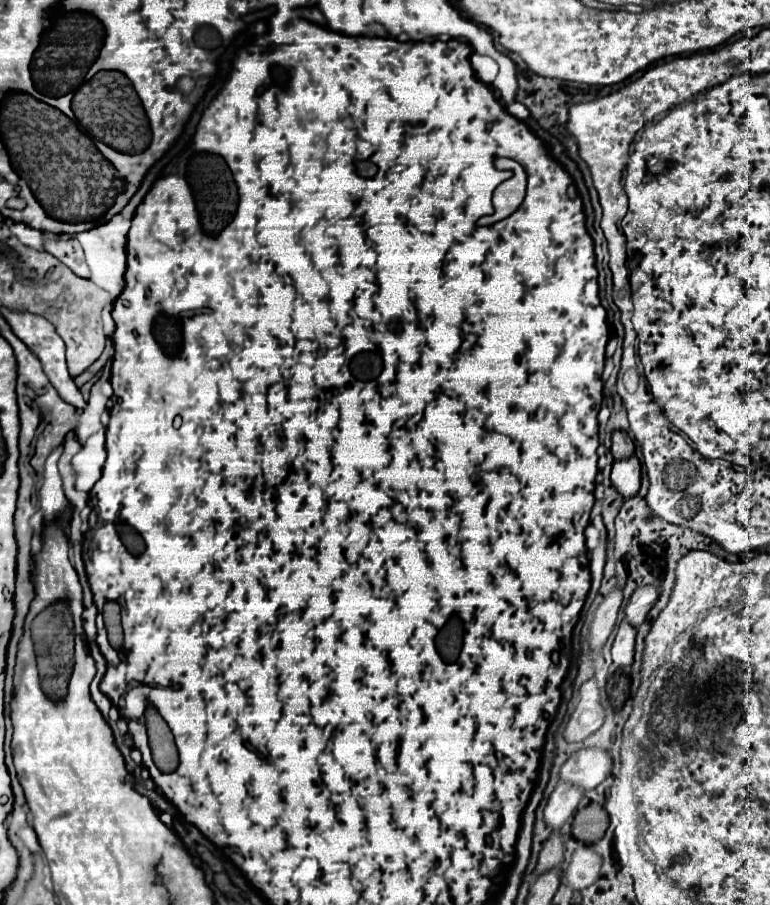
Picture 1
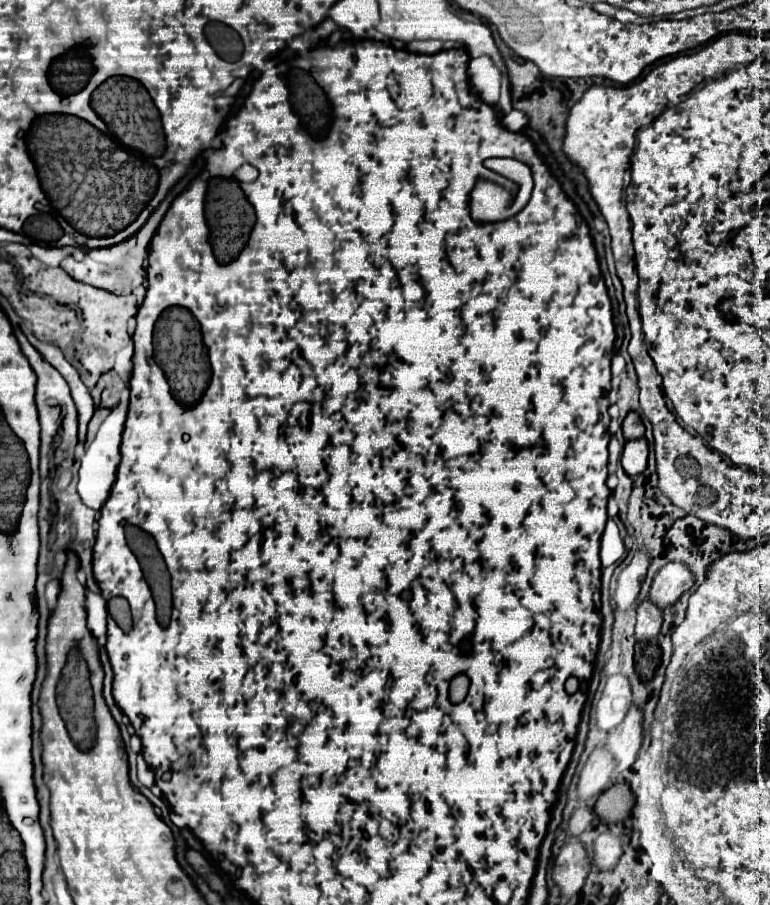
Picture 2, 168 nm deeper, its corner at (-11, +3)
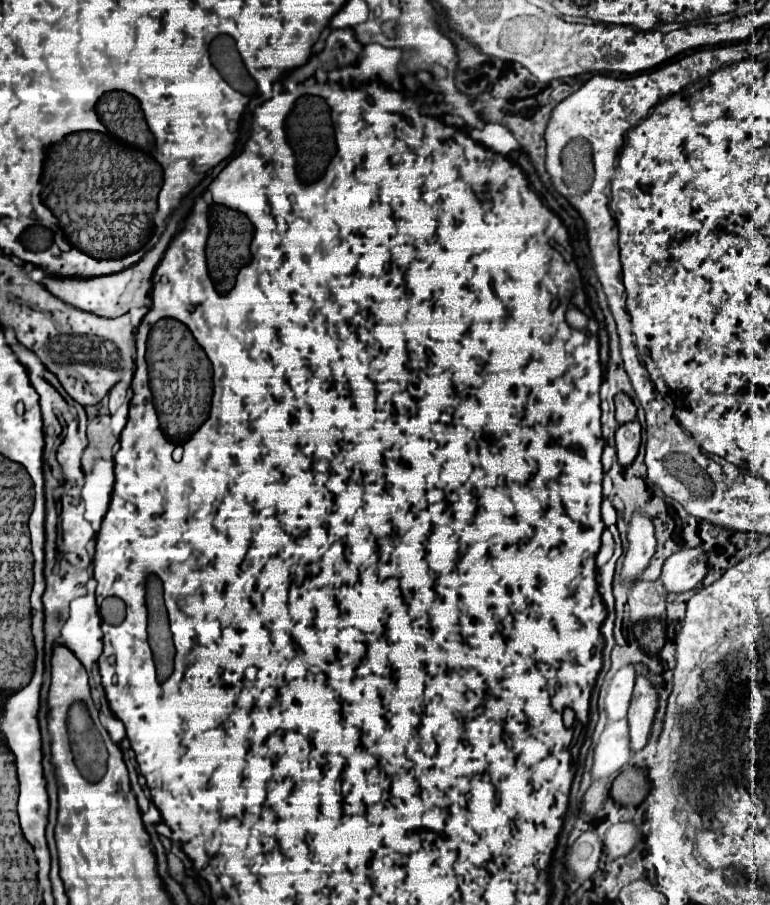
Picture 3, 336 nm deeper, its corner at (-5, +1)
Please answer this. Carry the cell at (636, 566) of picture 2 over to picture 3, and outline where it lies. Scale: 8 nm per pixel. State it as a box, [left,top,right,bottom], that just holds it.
[622,512,656,580]

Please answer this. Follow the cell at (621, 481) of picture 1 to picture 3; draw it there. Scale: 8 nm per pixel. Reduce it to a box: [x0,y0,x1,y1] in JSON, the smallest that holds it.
[614,420,642,466]

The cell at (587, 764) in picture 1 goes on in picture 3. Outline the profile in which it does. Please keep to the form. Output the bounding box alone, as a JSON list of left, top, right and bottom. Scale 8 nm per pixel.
[628,674,658,752]

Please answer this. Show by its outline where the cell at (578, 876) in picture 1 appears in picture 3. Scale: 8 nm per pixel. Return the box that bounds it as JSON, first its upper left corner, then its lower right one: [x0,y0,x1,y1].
[604,822,644,858]

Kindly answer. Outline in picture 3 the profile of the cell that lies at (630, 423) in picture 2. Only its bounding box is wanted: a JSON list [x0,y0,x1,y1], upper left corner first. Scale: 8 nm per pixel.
[614,392,636,424]

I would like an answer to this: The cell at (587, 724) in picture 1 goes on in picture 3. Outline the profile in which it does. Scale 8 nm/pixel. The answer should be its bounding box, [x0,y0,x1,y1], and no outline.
[604,666,636,720]

